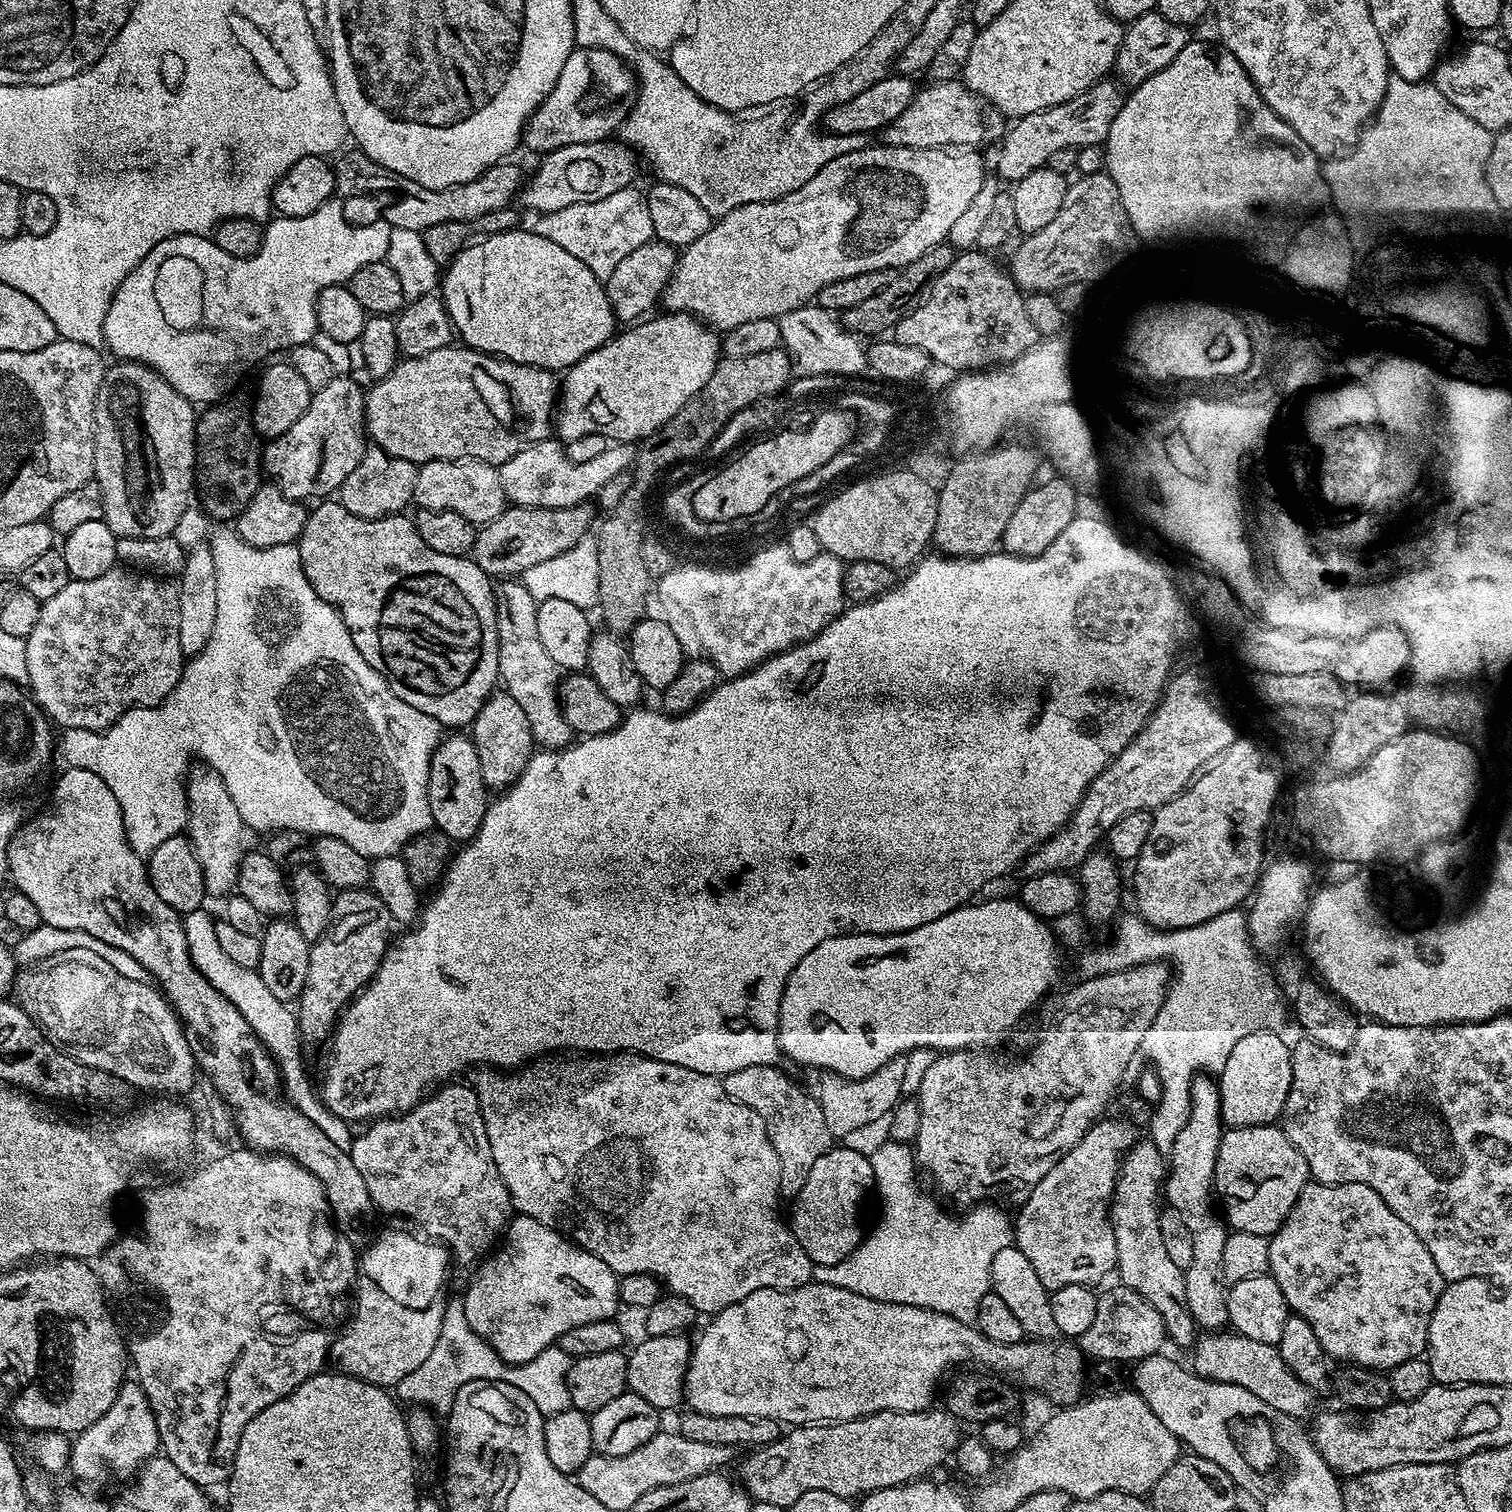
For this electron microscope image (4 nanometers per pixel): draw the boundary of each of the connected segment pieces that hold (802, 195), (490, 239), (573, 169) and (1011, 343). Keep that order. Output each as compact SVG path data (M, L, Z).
M865 146L856 152L847 152L838 158L834 158L806 182L806 186L798 186L790 194L780 196L776 200L766 202L754 202L746 206L738 206L719 217L693 244L685 247L679 253L676 265L672 271L672 277L664 288L662 304L669 312L686 312L703 321L704 324L716 330L727 330L734 326L742 326L742 322L750 322L754 318L766 318L767 320L784 316L790 310L805 307L822 290L826 282L838 282L838 278L854 278L854 274L866 274L870 270L899 270L906 267L914 258L922 258L931 248L937 244L945 243L950 226L961 216L966 206L970 206L974 200L974 194L983 184L986 173L986 160L979 156L976 148L962 148L949 146L947 148L893 148L891 146L879 146L871 148Z
M533 230L520 231L499 232L465 246L443 269L439 295L452 320L455 335L459 339L461 336L467 347L526 366L567 370L612 339L618 321L604 284L585 263Z
M609 138L589 144L571 144L547 153L536 173L529 180L527 177L518 196L519 203L524 203L533 214L541 214L562 210L571 204L598 202L629 187L636 176L637 153L627 143L615 144L614 141Z
M964 250L953 258L946 270L929 283L923 299L901 315L894 326L895 341L917 347L929 361L937 360L942 367L958 368L956 370L983 370L1000 366L1034 347L1038 333L1024 309L1021 289L1016 287L1011 275L1005 269L1003 272L988 256L991 255L980 250Z

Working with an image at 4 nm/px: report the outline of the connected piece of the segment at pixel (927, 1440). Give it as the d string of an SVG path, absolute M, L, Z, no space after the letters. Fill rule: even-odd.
M944 1410L936 1411L876 1412L872 1416L860 1416L856 1420L789 1427L773 1444L749 1451L745 1455L748 1457L740 1464L739 1483L755 1503L782 1506L785 1510L798 1502L798 1498L802 1498L806 1490L830 1490L830 1494L856 1498L861 1494L877 1492L880 1488L910 1484L932 1474L947 1456L949 1459L955 1453L956 1446L962 1439L962 1432L956 1429L956 1417L949 1416Z

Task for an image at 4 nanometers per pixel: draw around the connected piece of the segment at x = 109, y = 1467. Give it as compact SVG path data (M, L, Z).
M125 1382L118 1390L118 1398L114 1398L114 1406L110 1406L110 1410L106 1410L106 1414L102 1414L94 1426L72 1440L68 1468L81 1480L81 1485L104 1484L111 1476L117 1476L120 1480L127 1476L135 1477L147 1460L151 1460L160 1451L156 1414L150 1406L148 1396L139 1384Z

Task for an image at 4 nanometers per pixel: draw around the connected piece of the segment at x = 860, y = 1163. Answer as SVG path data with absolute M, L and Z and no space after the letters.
M833 1146L814 1162L806 1177L806 1186L802 1186L791 1201L790 1219L794 1238L802 1250L806 1250L813 1265L837 1264L858 1247L866 1235L866 1228L860 1225L860 1207L864 1204L864 1195L873 1188L872 1161L858 1152Z

